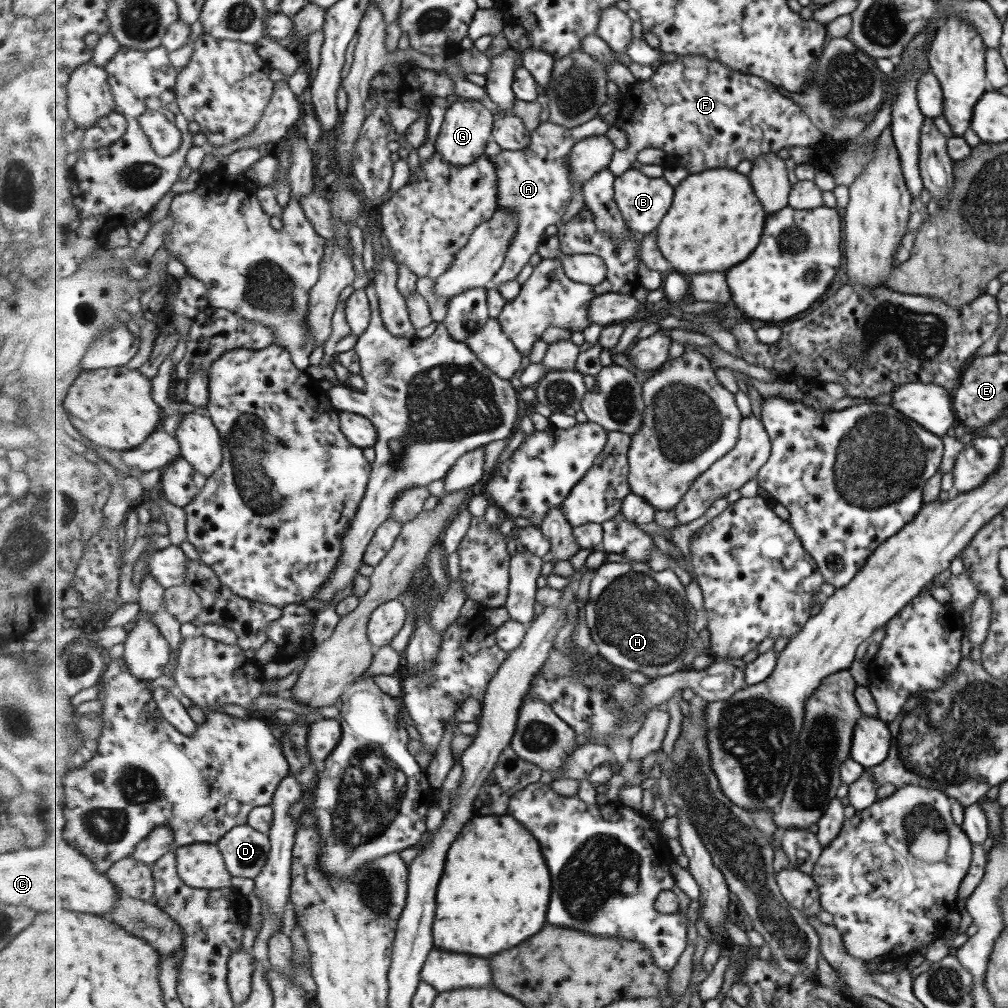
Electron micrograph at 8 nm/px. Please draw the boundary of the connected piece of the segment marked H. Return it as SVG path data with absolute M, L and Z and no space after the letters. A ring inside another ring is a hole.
M629 561L629 563L604 563L594 570L590 584L590 595L585 602L586 623L592 632L597 654L604 656L615 667L625 671L641 672L653 680L682 672L685 668L682 657L691 645L695 635L693 630L694 609L685 596L684 586L677 579L679 576L671 569L653 570L647 563Z

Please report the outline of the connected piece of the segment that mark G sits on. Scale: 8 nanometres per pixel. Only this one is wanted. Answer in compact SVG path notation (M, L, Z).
M461 97L455 98L446 109L435 141L435 152L440 152L444 159L452 165L473 164L475 160L485 156L487 141L491 140L496 119L497 116L491 112L490 104Z

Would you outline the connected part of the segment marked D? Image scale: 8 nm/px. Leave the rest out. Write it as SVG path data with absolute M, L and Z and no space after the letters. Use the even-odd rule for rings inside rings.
M249 824L232 828L218 845L229 873L252 880L263 872L272 849L269 835Z

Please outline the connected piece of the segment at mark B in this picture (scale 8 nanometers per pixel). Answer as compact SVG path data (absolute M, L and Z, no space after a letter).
M632 168L625 169L621 176L616 177L614 190L616 201L630 230L645 236L657 232L675 196L675 188L664 177L649 178L641 170Z

